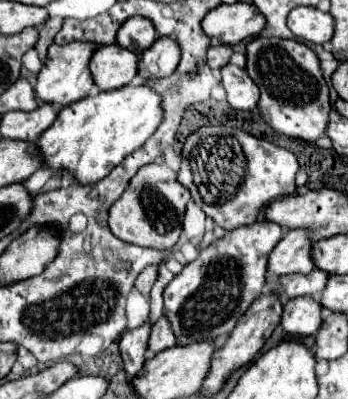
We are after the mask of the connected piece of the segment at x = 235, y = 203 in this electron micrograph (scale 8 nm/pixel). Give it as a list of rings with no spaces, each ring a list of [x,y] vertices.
[[[210,125],[194,131],[182,149],[182,167],[178,181],[188,187],[192,201],[210,217],[216,225],[232,231],[240,225],[250,225],[258,219],[258,213],[278,197],[292,195],[296,191],[294,177],[298,171],[296,155],[270,141],[252,137],[240,129]]]

